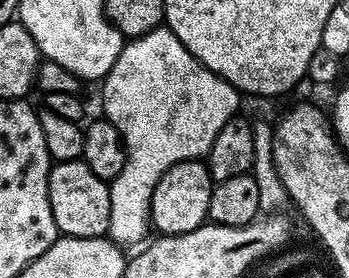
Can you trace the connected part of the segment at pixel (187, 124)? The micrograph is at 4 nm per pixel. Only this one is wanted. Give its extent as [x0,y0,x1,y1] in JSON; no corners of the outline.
[101,27,242,247]

